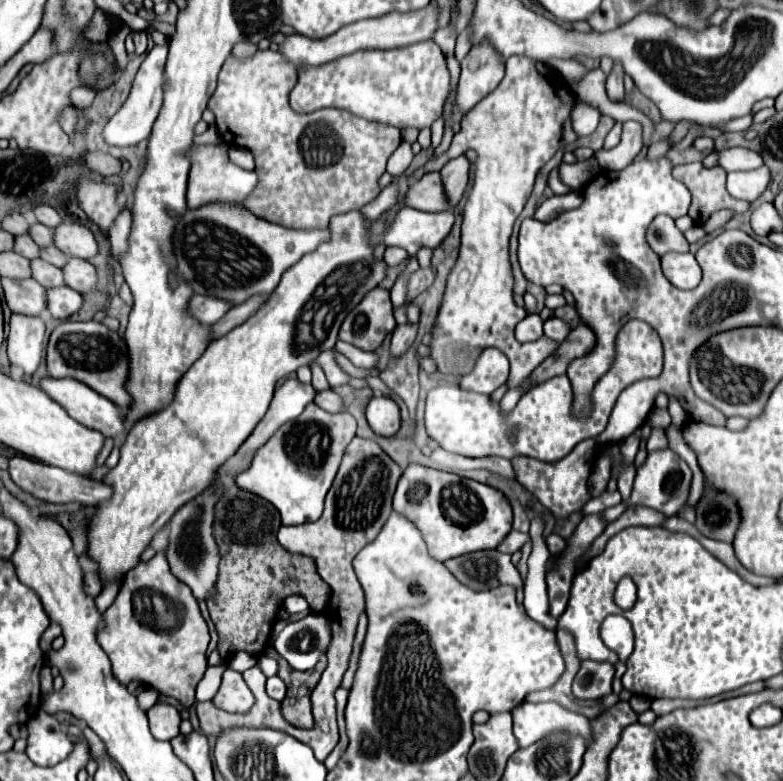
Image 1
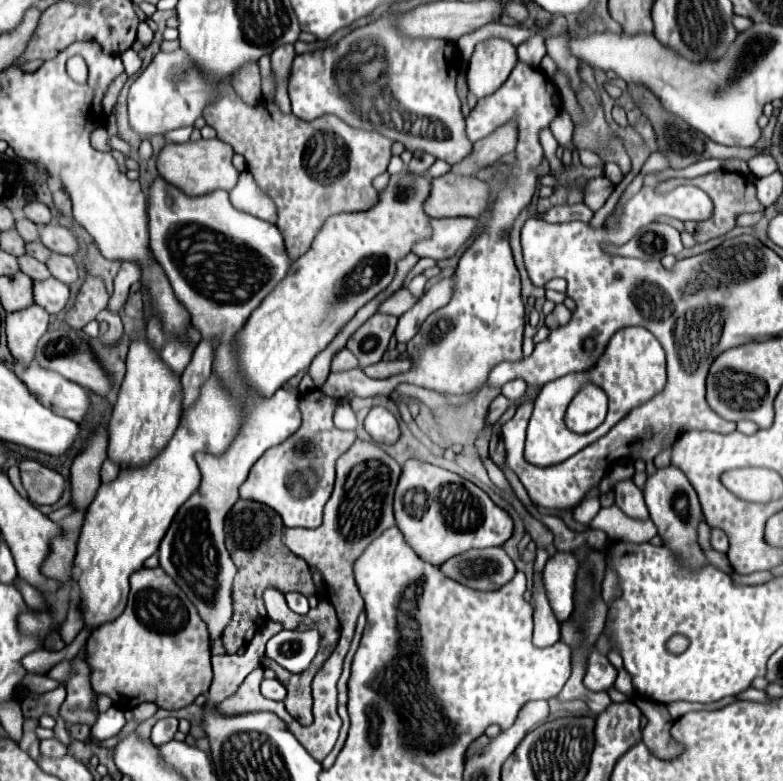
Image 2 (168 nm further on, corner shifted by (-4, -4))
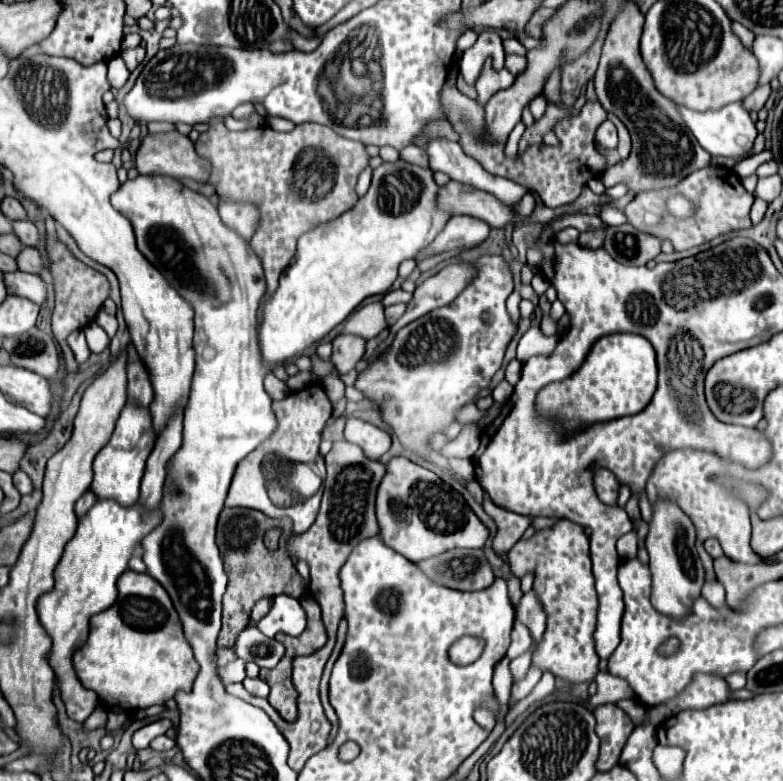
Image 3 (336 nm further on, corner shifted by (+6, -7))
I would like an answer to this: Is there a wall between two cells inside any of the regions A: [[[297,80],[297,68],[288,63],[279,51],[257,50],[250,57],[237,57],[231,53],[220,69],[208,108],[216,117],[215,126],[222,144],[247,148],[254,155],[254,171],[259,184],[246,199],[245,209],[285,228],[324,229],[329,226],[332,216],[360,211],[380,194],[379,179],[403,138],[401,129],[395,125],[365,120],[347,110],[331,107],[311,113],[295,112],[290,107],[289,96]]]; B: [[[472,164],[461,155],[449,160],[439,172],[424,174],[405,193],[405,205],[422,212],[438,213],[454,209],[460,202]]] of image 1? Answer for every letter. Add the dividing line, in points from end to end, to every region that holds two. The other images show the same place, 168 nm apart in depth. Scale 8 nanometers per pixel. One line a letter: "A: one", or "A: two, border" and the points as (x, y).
A: one
B: two, border (439, 172), (443, 193), (449, 208)

